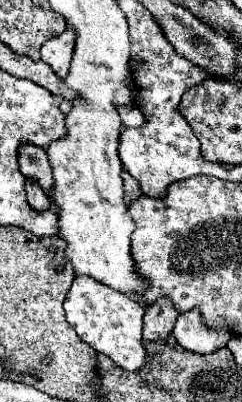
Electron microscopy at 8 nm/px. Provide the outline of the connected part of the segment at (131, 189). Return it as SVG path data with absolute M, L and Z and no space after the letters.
M122 171L122 179L124 179L124 191L126 191L126 193L124 193L124 203L130 205L134 199L138 199L138 197L142 195L142 191L140 191L140 187L138 187L138 181L132 179L128 171Z

